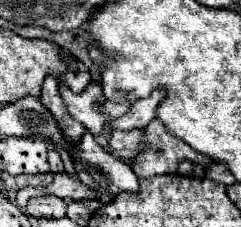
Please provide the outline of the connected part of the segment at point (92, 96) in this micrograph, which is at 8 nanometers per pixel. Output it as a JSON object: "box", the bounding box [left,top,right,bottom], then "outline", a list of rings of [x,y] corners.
{"box":[59,82,106,136],"outline":[[[92,82],[82,94],[75,94],[61,83],[59,91],[66,106],[68,106],[68,110],[70,110],[70,114],[78,122],[82,122],[86,126],[86,130],[90,130],[94,136],[98,136],[104,128],[104,122],[106,122],[106,114],[98,112],[100,110],[98,100],[104,96],[100,84]]]}

